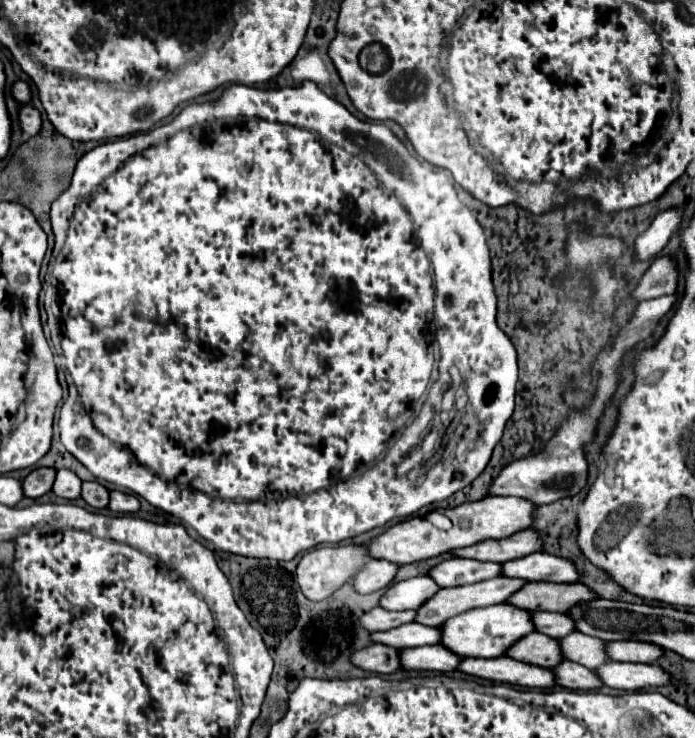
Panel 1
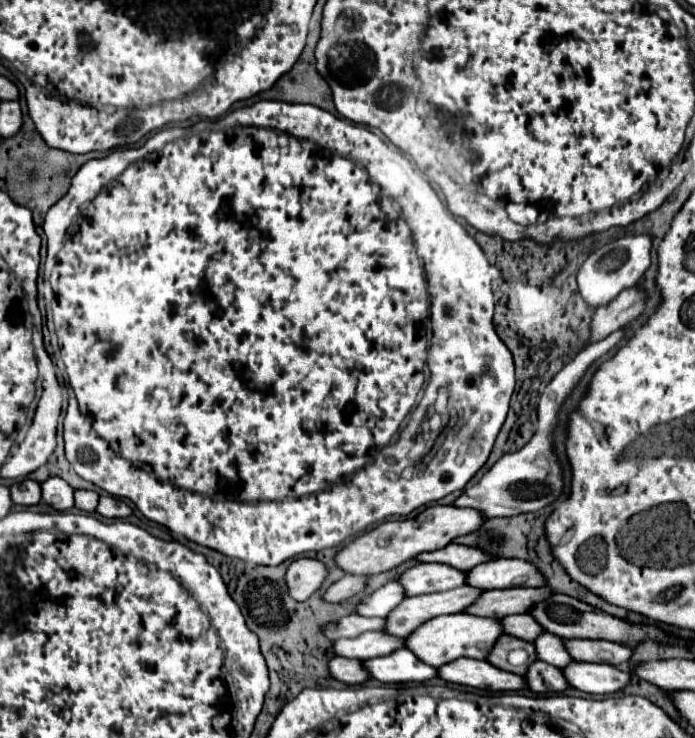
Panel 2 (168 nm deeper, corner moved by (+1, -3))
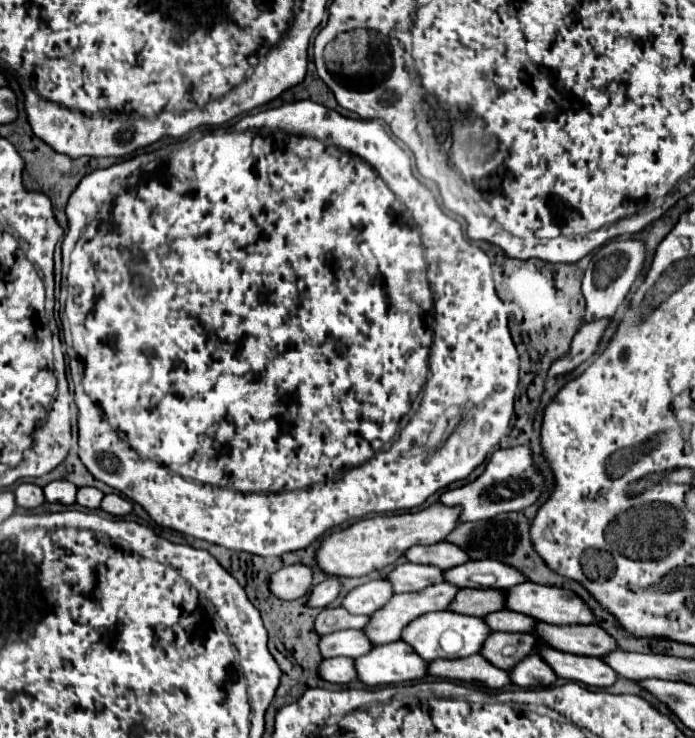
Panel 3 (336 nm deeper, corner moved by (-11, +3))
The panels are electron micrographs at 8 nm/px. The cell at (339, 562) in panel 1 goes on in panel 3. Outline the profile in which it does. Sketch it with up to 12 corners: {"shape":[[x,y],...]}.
{"shape":[[296,563],[276,571],[270,585],[280,599],[312,589],[312,567]]}

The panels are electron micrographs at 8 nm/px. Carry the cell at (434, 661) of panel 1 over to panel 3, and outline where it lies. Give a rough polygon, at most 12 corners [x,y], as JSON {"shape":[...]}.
{"shape":[[406,641],[376,645],[356,659],[370,687],[428,675]]}

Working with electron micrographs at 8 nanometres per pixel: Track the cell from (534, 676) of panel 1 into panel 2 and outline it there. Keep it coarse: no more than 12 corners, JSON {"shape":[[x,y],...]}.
{"shape":[[456,659],[438,667],[448,683],[488,691],[520,691],[524,677],[488,661]]}

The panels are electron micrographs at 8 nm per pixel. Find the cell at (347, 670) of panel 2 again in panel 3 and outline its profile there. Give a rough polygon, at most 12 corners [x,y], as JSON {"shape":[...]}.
{"shape":[[332,657],[320,663],[320,677],[350,683],[358,677],[354,661]]}

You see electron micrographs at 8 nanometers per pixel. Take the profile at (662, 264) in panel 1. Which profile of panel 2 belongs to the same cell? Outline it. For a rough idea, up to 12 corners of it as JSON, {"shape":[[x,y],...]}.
{"shape":[[638,287],[592,315],[588,343],[606,339],[646,309]]}

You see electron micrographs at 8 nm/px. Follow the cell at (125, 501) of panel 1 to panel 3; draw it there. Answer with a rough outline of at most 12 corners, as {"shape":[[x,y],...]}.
{"shape":[[106,495],[102,509],[124,517],[132,511],[130,501],[120,495]]}

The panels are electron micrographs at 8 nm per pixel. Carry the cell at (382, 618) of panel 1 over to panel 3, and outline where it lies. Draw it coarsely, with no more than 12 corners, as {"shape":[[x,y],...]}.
{"shape":[[344,607],[324,609],[316,617],[320,635],[364,629],[368,615]]}

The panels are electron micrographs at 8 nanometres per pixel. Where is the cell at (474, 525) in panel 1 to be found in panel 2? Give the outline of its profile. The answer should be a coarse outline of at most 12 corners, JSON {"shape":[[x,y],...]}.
{"shape":[[426,507],[352,539],[334,561],[350,575],[390,571],[484,523],[474,509]]}

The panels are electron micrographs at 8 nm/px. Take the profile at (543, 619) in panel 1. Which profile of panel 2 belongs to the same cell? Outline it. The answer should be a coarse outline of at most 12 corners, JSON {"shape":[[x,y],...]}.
{"shape":[[530,613],[500,619],[506,635],[534,641],[542,627]]}

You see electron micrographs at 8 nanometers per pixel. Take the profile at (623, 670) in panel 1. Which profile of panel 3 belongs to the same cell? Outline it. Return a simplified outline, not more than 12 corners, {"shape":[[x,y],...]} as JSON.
{"shape":[[538,653],[562,679],[610,687],[618,679],[598,657]]}

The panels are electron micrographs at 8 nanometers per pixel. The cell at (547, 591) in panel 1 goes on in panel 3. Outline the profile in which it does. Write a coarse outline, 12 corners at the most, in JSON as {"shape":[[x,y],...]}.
{"shape":[[460,589],[448,607],[484,615],[506,607],[500,589]]}

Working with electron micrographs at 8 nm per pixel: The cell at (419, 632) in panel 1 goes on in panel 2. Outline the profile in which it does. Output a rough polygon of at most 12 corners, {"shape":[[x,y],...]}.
{"shape":[[368,631],[332,643],[334,655],[358,661],[388,655],[404,639]]}

